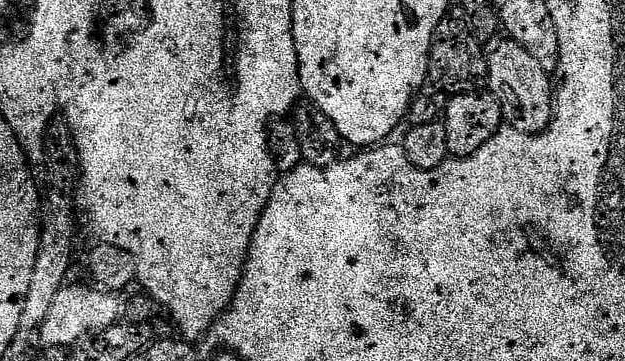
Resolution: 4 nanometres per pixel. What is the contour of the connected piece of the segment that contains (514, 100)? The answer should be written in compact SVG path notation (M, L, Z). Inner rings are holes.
M504 39L492 50L487 53L487 60L489 63L489 76L487 78L488 92L494 93L497 96L497 102L501 105L501 116L512 128L518 129L521 133L543 133L549 128L549 124L553 122L555 116L555 81L552 81L550 70L543 67L543 63L539 63L539 59L535 59L535 55L531 55L531 51L524 49L518 41L512 39Z

